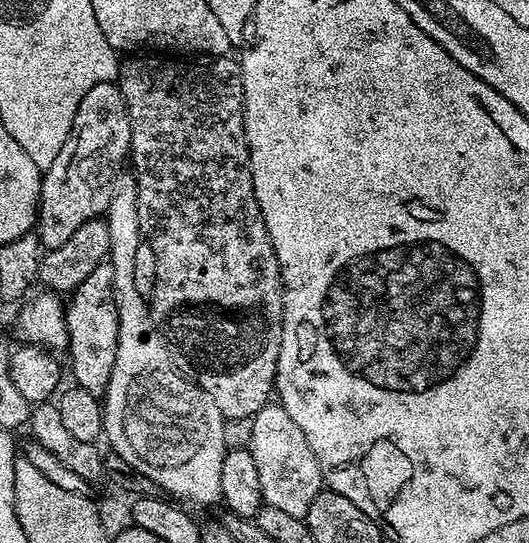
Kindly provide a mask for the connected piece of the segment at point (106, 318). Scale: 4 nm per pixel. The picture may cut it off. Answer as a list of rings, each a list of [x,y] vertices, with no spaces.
[[[109,264],[96,267],[94,272],[71,292],[64,312],[66,354],[72,358],[89,358],[92,361],[89,366],[83,366],[80,362],[73,364],[72,374],[76,377],[74,382],[91,396],[103,395],[104,386],[108,383],[108,373],[112,370],[114,356],[118,352],[118,316],[116,302],[112,298],[112,287],[112,267]]]

